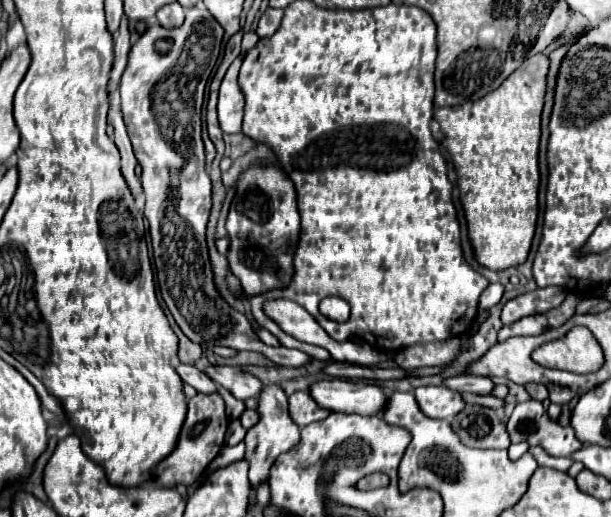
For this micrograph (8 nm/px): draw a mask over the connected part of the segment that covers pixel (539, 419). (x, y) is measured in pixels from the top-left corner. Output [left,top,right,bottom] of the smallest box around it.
[508,398,584,456]

